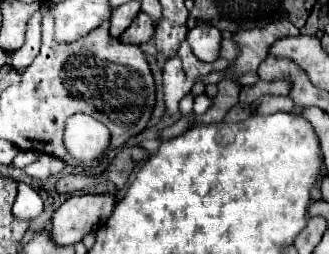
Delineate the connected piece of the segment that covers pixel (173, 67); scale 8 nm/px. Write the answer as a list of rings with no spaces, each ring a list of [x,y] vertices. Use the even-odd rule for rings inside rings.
[[[183,40],[173,56],[167,58],[163,68],[163,84],[165,84],[165,110],[167,114],[175,114],[179,110],[179,100],[189,94],[195,80],[207,76],[215,70],[227,70],[229,62],[219,58],[217,62],[205,64],[195,58],[191,46]]]

